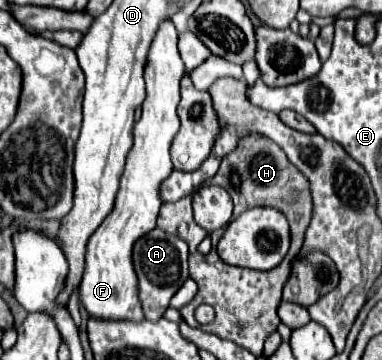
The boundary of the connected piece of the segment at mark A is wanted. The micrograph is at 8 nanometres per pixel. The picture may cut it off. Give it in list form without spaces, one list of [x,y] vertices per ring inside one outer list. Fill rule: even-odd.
[[[154,228],[134,242],[132,262],[138,276],[138,298],[142,304],[142,312],[146,318],[158,320],[168,308],[170,298],[188,280],[188,244],[174,234]]]

